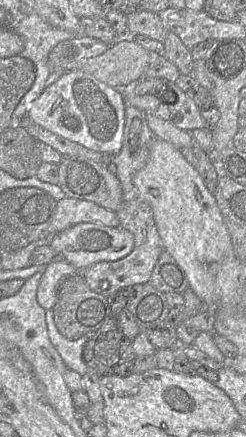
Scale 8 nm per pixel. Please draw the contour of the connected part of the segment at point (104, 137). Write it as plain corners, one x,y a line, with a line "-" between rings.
79,69
64,72
46,86
32,102
28,118
43,128
94,151
115,155
122,148
125,102
121,91

